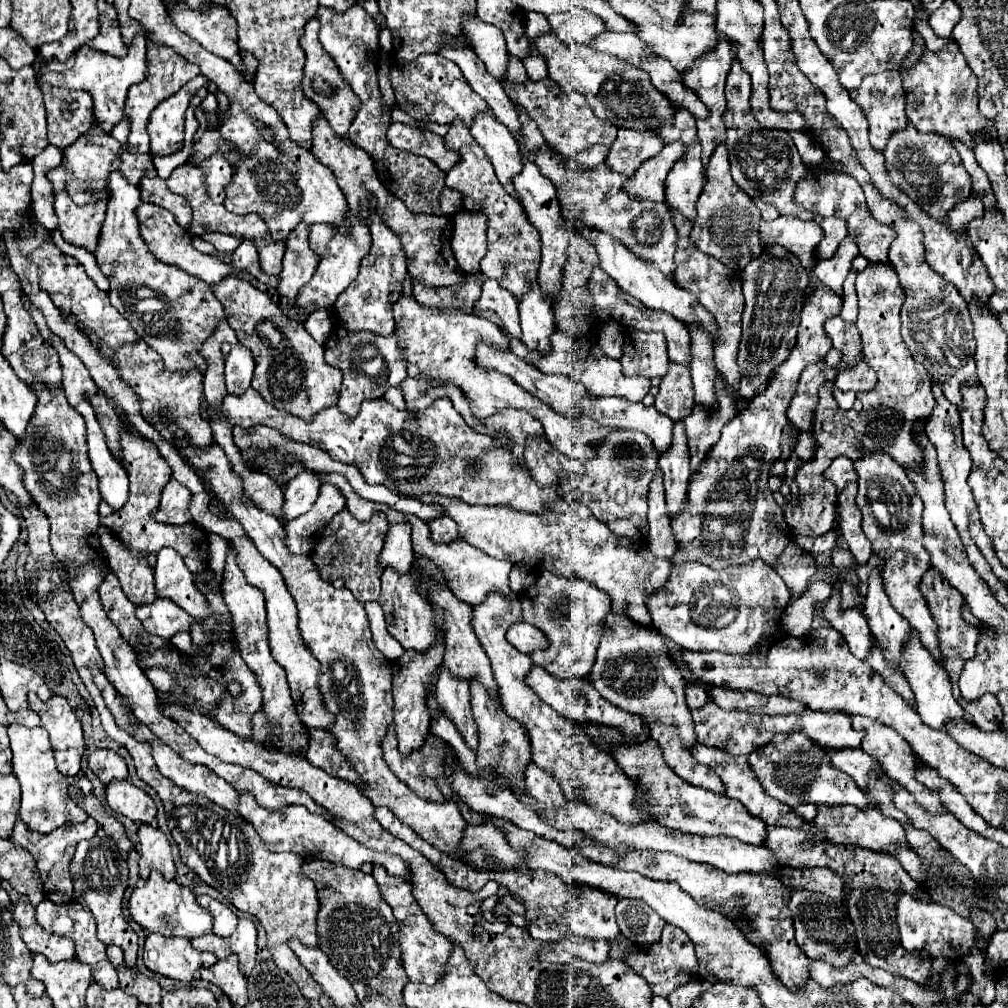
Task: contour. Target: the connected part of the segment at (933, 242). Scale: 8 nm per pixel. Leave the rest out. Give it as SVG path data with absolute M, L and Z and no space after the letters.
M970 196L964 202L960 202L960 206L954 206L948 212L948 222L938 222L936 226L924 226L922 232L926 244L926 260L932 266L932 270L936 270L946 282L956 286L956 290L966 302L972 302L976 298L980 304L986 304L988 298L994 294L992 280L988 278L988 272L984 270L984 264L980 262L976 250L972 250L972 242L968 242L968 222L972 218L980 218L980 214L984 214L980 198Z

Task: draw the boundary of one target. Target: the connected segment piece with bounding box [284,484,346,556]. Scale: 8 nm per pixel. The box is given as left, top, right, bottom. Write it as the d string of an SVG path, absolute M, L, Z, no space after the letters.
M322 484L318 500L314 502L312 510L296 520L290 520L288 526L284 524L288 552L298 556L310 556L318 542L316 538L320 538L324 526L332 520L334 514L344 510L344 506L346 500L334 486Z

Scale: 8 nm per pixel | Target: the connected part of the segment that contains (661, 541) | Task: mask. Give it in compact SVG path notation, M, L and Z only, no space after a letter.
M656 468L656 476L650 482L650 492L648 492L648 526L650 526L650 536L648 536L648 548L652 554L658 558L670 560L674 552L678 550L672 528L670 528L670 518L666 512L666 500L664 500L664 484L662 484L662 470Z

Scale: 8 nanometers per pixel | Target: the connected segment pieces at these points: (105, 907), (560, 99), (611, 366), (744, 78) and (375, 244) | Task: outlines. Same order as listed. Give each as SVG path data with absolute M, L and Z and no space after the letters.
M102 830L90 838L82 840L76 848L76 854L70 862L70 876L74 882L74 902L92 910L98 922L98 940L106 946L118 946L124 952L124 964L132 968L136 964L138 952L138 936L130 928L128 920L122 914L122 894L128 886L128 866L126 860L120 858L120 852L112 838L108 838Z
M548 74L547 77L538 82L530 80L524 86L516 86L512 88L512 94L508 94L512 102L520 102L520 106L528 110L528 116L540 126L540 132L544 134L546 144L550 148L556 148L566 158L572 158L580 150L586 150L588 146L594 146L594 144L612 146L612 142L616 140L618 128L612 122L604 122L596 118L596 114L590 110L586 98L580 92L564 94L560 86L556 86L556 82L550 80Z
M556 330L556 332L552 334L552 338L550 338L550 344L552 344L552 352L546 354L546 356L542 356L542 354L538 354L538 352L528 350L520 340L510 338L510 350L512 350L518 358L522 358L522 360L526 360L528 364L536 366L536 368L538 368L540 372L544 372L544 374L566 374L566 376L570 376L572 380L584 384L584 386L586 386L592 394L596 394L596 396L618 396L618 398L624 398L624 400L642 402L644 396L650 392L650 380L648 380L648 378L636 378L636 376L632 376L632 378L624 376L620 362L608 358L606 354L602 354L602 350L600 350L600 346L598 346L598 342L596 342L596 336L592 338L592 342L590 342L588 338L576 342L576 340L572 340L570 336L566 336L564 332Z
M732 62L732 70L726 80L726 148L728 148L728 160L734 182L752 198L752 200L764 200L776 206L780 214L790 214L800 220L814 220L804 206L796 206L792 202L792 190L796 190L796 182L804 178L806 166L802 164L802 158L794 146L794 140L788 132L774 130L774 146L766 146L766 142L754 142L754 136L762 126L756 122L752 110L750 110L750 94L752 94L752 82L748 78L748 72L742 70L740 62Z
M372 214L370 232L372 232L372 248L360 264L358 278L350 282L350 286L336 300L334 312L340 324L350 332L368 330L380 336L392 336L396 328L392 318L392 302L396 302L396 298L400 298L400 294L404 292L402 282L406 276L406 256L402 252L398 236L392 230L388 230L388 226L384 226L378 214Z

